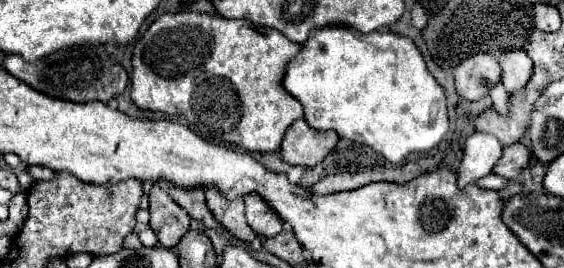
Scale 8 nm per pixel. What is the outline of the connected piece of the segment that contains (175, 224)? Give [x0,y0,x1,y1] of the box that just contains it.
[149,186,191,248]

